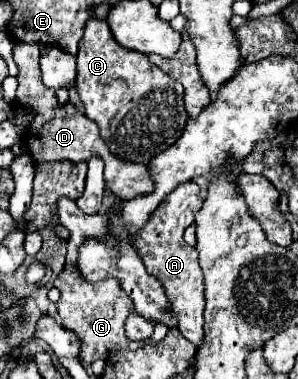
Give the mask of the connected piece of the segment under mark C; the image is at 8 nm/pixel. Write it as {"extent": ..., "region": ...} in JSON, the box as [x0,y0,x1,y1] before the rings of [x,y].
{"extent":[75,18,187,162],"region":[[[91,18],[85,24],[85,34],[79,42],[79,54],[77,54],[75,88],[83,102],[85,116],[99,126],[103,142],[109,146],[111,154],[117,156],[119,160],[149,162],[149,158],[169,148],[183,132],[187,112],[183,108],[183,94],[177,94],[177,82],[165,78],[165,72],[161,72],[155,64],[151,64],[145,54],[123,50],[123,46],[115,46],[115,40],[111,38],[111,30],[107,30],[105,20]]]}

